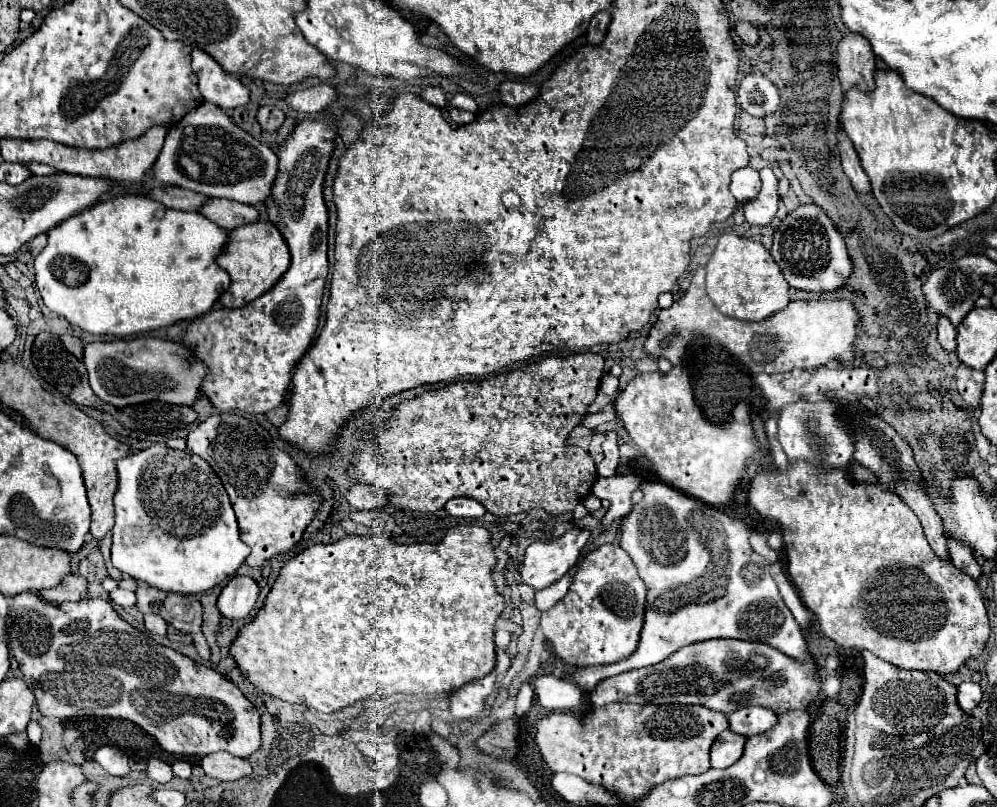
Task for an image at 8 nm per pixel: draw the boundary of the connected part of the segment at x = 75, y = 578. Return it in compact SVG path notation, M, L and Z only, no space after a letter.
M69 574L57 588L51 588L51 590L41 590L41 598L45 598L47 602L75 602L75 600L81 600L81 596L85 594L87 590L87 580L79 574Z

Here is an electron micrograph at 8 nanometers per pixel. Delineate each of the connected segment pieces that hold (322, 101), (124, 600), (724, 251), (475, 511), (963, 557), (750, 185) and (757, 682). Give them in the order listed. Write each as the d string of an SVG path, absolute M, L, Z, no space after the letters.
M317 84L317 86L299 90L293 96L289 96L289 104L295 110L307 112L307 114L321 112L323 108L327 108L335 100L337 100L337 90L331 84Z
M117 588L117 590L113 590L113 592L109 594L109 600L111 600L113 604L125 606L125 608L135 608L135 594L133 594L131 590L121 590L121 588Z
M723 234L707 262L707 294L727 316L739 320L765 320L789 304L789 284L761 242Z
M453 498L445 504L445 510L457 518L481 518L485 508L473 498Z
M947 540L947 546L949 546L949 552L951 552L951 562L957 570L963 570L963 574L971 576L973 582L979 582L981 578L981 566L977 564L977 560L973 558L971 550L959 542L949 542Z
M741 168L735 170L731 176L731 194L739 200L739 202L749 202L751 198L757 198L759 194L759 172L753 168Z
M719 638L691 644L655 666L605 678L591 692L591 702L593 706L605 706L611 702L703 704L723 714L731 714L731 710L743 706L765 706L783 714L789 710L805 710L817 698L819 690L821 680L813 660L801 664L795 662L795 658L787 658L781 650L761 642Z

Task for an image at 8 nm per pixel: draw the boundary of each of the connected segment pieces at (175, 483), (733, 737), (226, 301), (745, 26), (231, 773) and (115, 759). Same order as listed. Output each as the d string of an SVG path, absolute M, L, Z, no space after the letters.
M151 446L117 462L119 490L115 494L115 526L111 562L117 570L133 580L155 586L163 592L175 594L203 594L213 586L229 580L247 560L251 548L241 542L239 526L221 484L221 492L213 488L217 474L211 466L191 450L171 450L165 446Z
M725 730L723 734L719 734L711 746L711 768L733 766L743 754L743 746L745 746L743 736L735 734L731 730Z
M263 220L251 222L227 234L229 234L229 240L225 248L219 252L219 256L215 258L215 262L231 276L231 284L227 292L219 298L219 302L227 308L239 308L255 300L259 294L265 294L289 268L291 256L283 236L271 222L263 222Z
M735 22L735 32L737 32L737 36L741 38L741 40L751 40L751 44L755 44L757 40L759 40L759 34L757 34L757 28L753 26L753 24L749 24L749 22Z
M215 752L201 758L201 768L207 776L217 780L239 780L251 774L251 764L245 758L237 758L229 752Z
M101 746L95 752L95 762L111 776L125 776L129 774L127 754L121 752L117 746Z

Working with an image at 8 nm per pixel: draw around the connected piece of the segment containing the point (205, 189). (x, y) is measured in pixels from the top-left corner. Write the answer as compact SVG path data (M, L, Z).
M203 102L199 108L185 114L185 118L175 126L175 130L169 130L163 152L159 154L155 162L155 178L165 184L181 186L181 188L205 194L205 196L227 198L227 200L235 200L243 204L265 202L265 198L269 196L271 184L275 180L275 174L277 174L275 152L263 146L251 134L243 132L239 126L235 126L219 106L209 104L209 102Z

